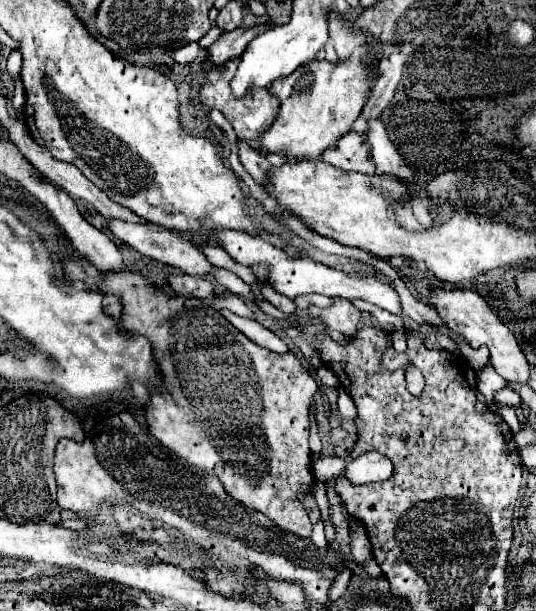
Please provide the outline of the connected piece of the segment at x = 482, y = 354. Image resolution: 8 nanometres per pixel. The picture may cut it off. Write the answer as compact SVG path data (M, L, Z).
M453 333L453 340L459 347L462 357L471 365L471 368L476 371L481 371L489 361L488 348L473 349L466 340L459 335Z

